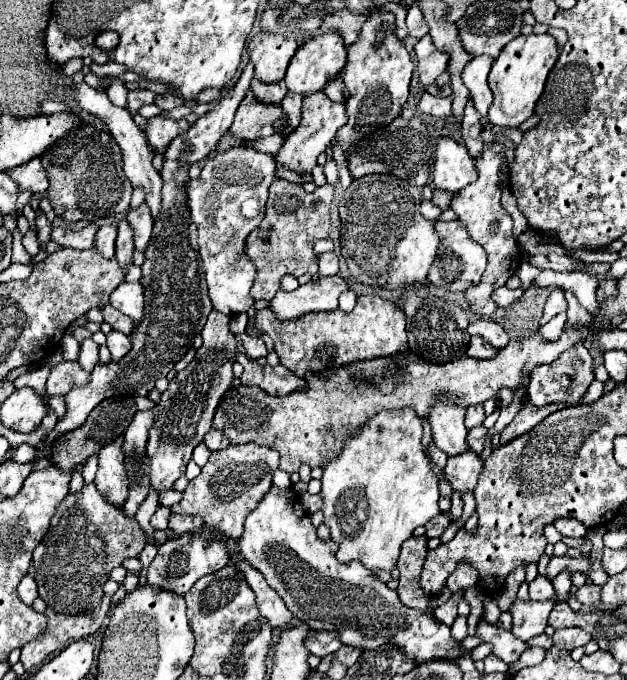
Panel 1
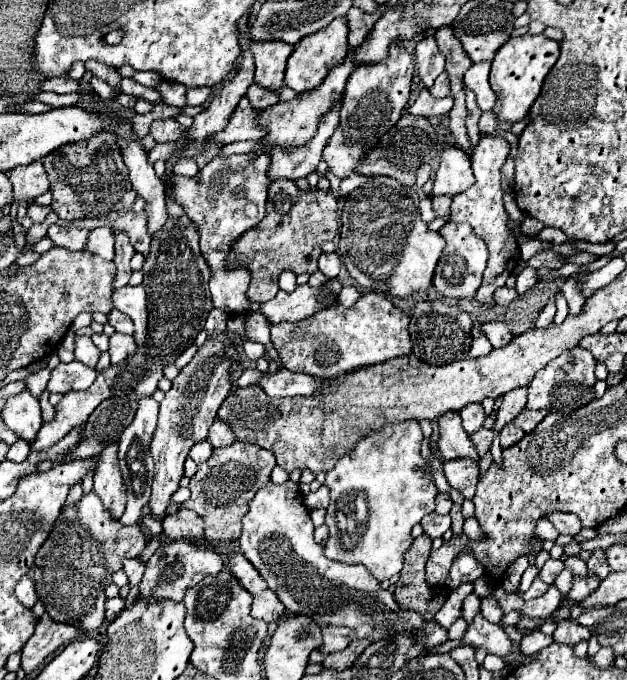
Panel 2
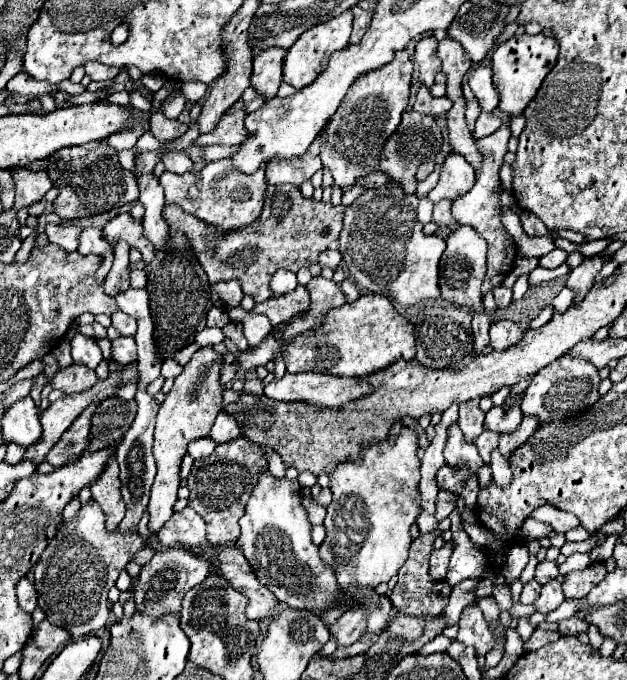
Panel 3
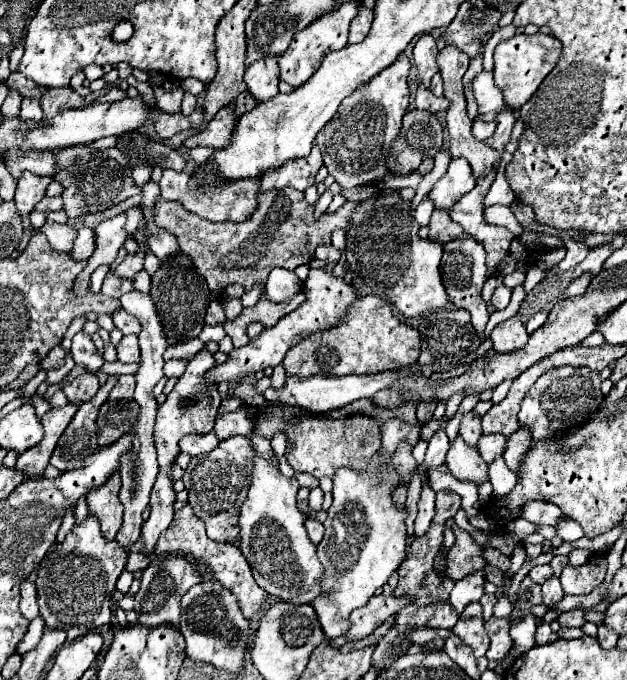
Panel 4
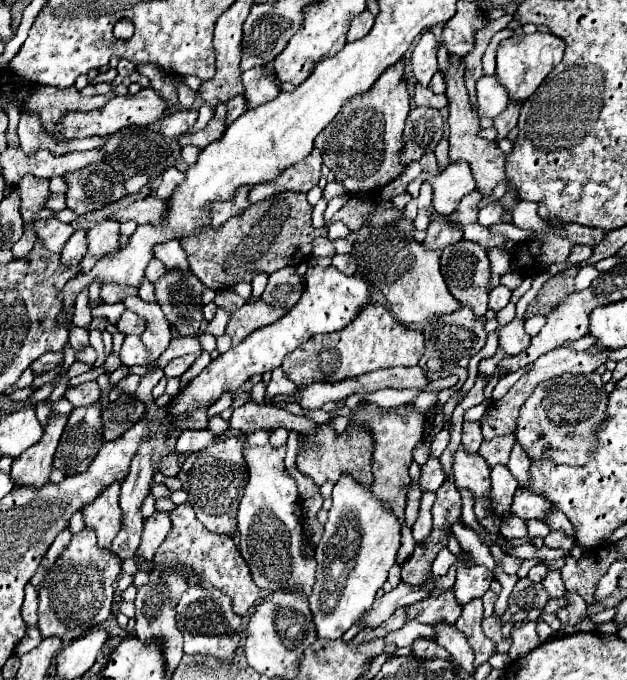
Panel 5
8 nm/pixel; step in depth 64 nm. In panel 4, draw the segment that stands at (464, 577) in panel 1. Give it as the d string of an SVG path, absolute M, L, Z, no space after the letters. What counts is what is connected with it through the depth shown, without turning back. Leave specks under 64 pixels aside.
M454 526L452 532L456 536L456 542L448 550L446 576L452 578L454 582L458 582L462 576L468 576L468 574L472 574L476 570L484 570L486 560L482 558L484 548L480 544L476 544L474 538L466 530Z

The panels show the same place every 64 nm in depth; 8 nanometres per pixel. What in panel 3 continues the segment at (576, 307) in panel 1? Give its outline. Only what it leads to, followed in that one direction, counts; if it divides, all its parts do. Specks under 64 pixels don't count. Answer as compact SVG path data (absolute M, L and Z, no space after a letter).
M594 256L592 260L584 260L578 268L574 268L570 274L568 274L568 280L566 280L566 288L570 288L576 296L574 296L574 302L582 302L584 296L588 294L588 290L594 286L594 278L596 274L600 272L602 268L602 258L600 256Z

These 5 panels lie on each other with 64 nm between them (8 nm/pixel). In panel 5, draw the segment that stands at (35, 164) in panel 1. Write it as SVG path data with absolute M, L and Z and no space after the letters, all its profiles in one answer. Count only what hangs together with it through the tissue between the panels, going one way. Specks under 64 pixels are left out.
M26 174L20 180L20 184L16 186L16 192L20 196L20 214L26 224L32 222L34 214L44 208L44 202L50 194L48 182L50 180L46 180L46 178L36 178L32 174Z

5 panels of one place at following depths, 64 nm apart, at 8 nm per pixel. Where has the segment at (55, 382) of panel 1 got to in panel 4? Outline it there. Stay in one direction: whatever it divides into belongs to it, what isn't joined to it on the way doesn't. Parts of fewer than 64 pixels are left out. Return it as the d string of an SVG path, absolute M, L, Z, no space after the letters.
M84 372L82 376L78 378L64 378L60 382L64 394L68 396L70 402L74 404L80 404L80 402L88 402L100 388L98 384L98 378L94 372Z

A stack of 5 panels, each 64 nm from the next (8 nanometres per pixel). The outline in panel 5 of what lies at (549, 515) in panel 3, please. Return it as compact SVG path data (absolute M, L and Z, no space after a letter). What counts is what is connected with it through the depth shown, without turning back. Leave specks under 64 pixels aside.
M522 486L516 490L514 494L514 502L511 504L511 514L522 518L522 520L544 520L546 514L552 510L554 506L536 496L536 494L530 494L528 490L524 490Z

